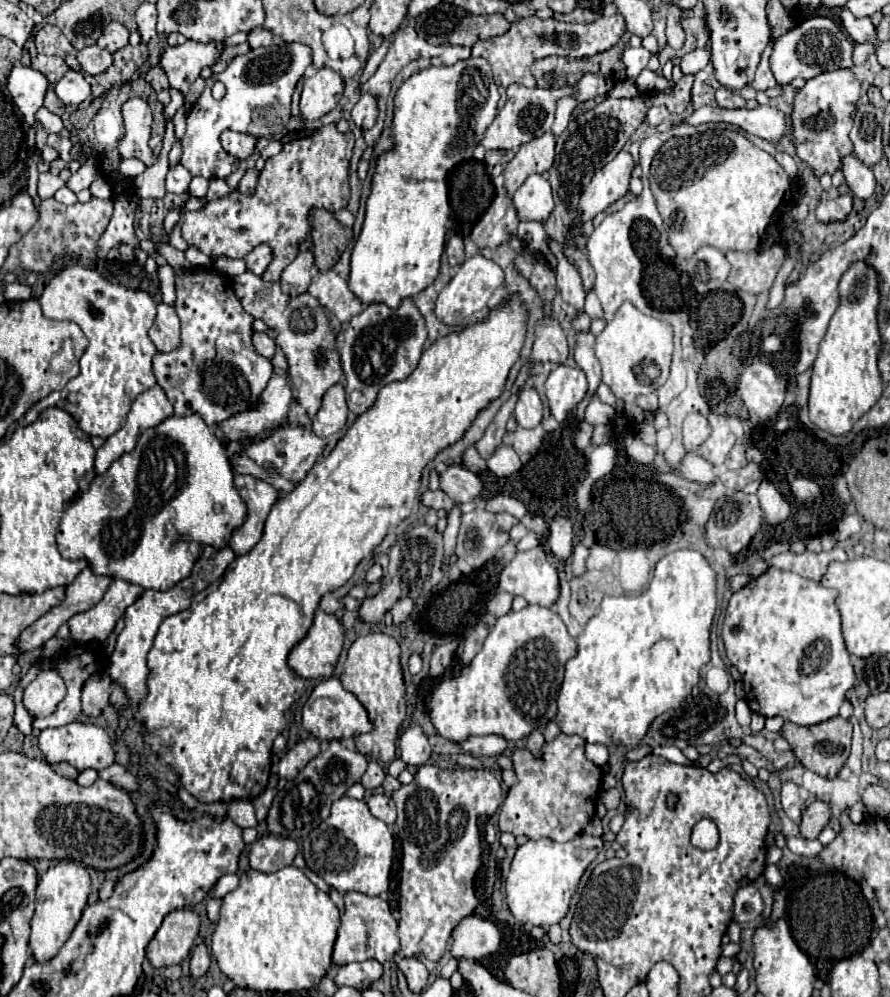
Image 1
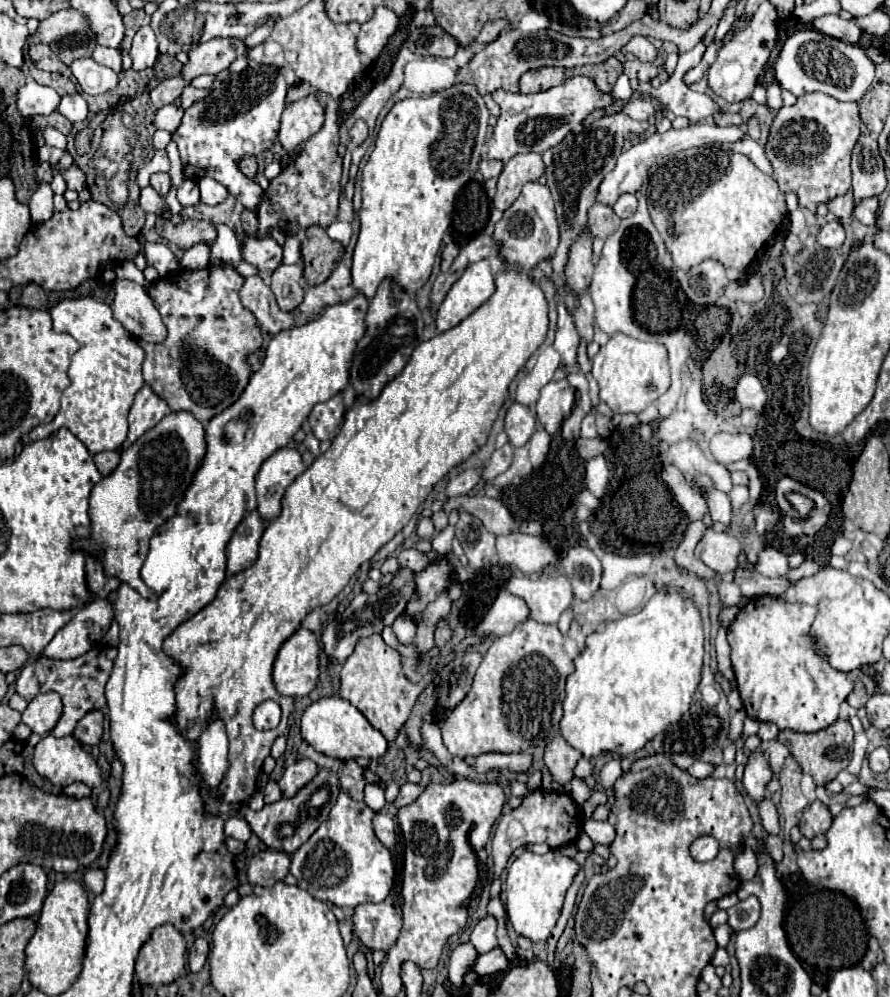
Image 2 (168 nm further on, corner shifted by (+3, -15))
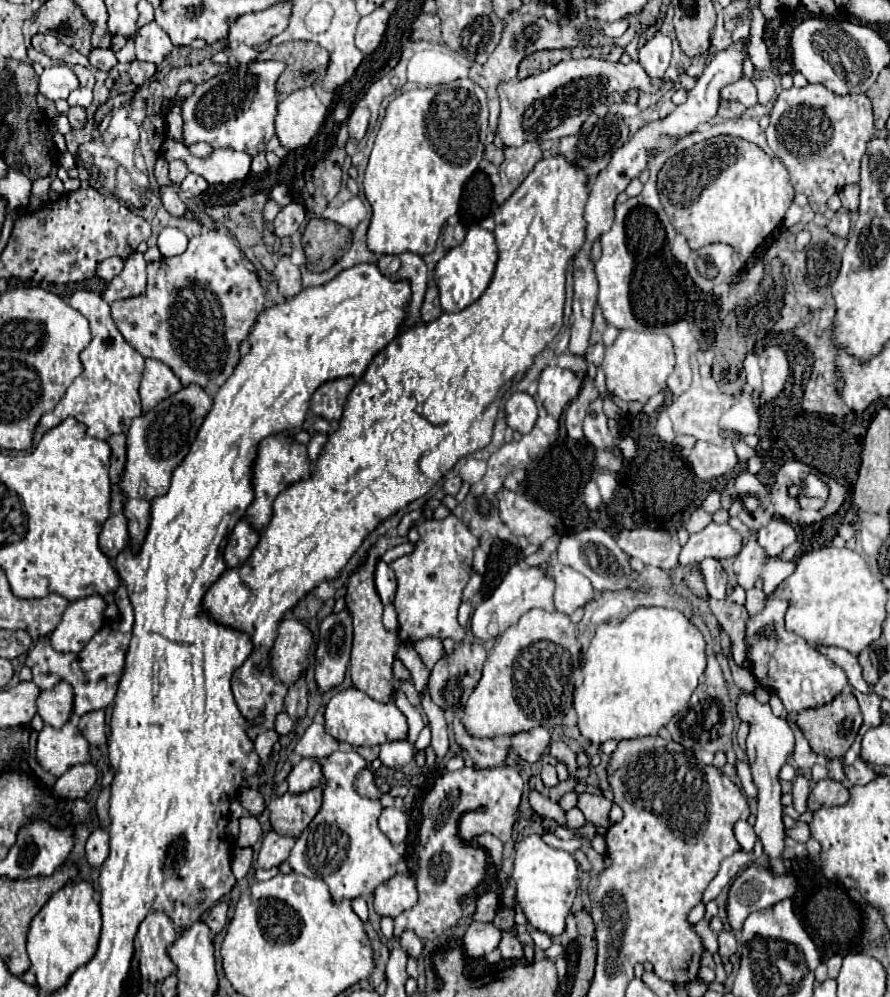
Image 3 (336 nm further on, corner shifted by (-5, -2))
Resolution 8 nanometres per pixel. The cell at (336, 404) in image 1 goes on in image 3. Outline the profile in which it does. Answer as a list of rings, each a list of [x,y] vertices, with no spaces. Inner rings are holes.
[[[351,376],[323,384],[323,386],[311,396],[311,410],[313,410],[317,416],[325,418],[327,422],[331,422],[331,420],[341,420],[347,394],[351,392],[353,386],[355,386],[355,380],[353,380]]]

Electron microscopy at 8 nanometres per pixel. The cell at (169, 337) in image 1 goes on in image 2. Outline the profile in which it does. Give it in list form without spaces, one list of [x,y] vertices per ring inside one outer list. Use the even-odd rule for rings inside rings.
[[[117,279],[115,281],[115,299],[113,299],[113,317],[135,337],[151,339],[159,343],[167,337],[167,329],[159,319],[159,311],[151,303],[147,291],[135,281]]]

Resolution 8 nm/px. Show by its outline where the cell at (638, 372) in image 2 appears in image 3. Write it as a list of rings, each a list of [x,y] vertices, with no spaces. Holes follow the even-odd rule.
[[[621,330],[617,340],[605,348],[603,372],[607,380],[607,390],[619,396],[621,400],[637,400],[645,404],[653,394],[661,392],[669,374],[675,366],[673,342],[667,334],[655,332],[637,332],[637,330]]]

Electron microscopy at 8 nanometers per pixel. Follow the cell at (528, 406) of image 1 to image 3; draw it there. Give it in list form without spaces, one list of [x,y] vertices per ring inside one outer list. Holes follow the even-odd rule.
[[[515,392],[505,404],[505,412],[507,412],[507,424],[521,434],[531,432],[537,422],[535,398],[529,396],[527,392]]]

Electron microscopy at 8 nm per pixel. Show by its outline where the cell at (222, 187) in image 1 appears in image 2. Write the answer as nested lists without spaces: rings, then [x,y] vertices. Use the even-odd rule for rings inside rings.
[[[245,235],[241,241],[243,241],[241,243],[243,259],[247,263],[259,267],[259,271],[273,271],[275,267],[281,265],[283,247],[273,237],[251,239],[251,237]]]

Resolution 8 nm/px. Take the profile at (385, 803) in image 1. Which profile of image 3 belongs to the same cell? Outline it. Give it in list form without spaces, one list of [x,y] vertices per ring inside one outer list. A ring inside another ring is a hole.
[[[385,808],[379,816],[379,828],[393,846],[399,846],[407,838],[407,814],[399,808]]]

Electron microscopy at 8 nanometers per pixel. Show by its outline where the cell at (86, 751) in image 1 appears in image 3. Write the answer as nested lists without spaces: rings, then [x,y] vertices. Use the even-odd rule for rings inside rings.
[[[67,722],[59,730],[45,726],[37,740],[37,760],[45,770],[59,778],[75,764],[91,762],[89,742],[73,722]]]

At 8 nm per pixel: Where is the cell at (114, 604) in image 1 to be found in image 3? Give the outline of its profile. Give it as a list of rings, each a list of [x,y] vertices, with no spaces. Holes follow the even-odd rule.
[[[99,594],[75,600],[67,606],[61,622],[51,634],[57,652],[79,652],[101,630],[105,620],[105,600]]]

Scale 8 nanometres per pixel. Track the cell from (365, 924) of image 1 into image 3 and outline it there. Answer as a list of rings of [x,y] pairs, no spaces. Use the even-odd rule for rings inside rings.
[[[395,874],[391,880],[383,882],[375,890],[373,908],[379,916],[391,916],[397,918],[407,908],[413,908],[417,904],[417,890],[415,880],[411,876]]]

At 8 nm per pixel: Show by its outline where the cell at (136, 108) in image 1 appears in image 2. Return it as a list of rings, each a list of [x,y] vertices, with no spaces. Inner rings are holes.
[[[155,173],[153,177],[151,177],[151,187],[159,193],[159,195],[167,195],[169,193],[169,189],[171,189],[171,177],[169,177],[169,173]]]

